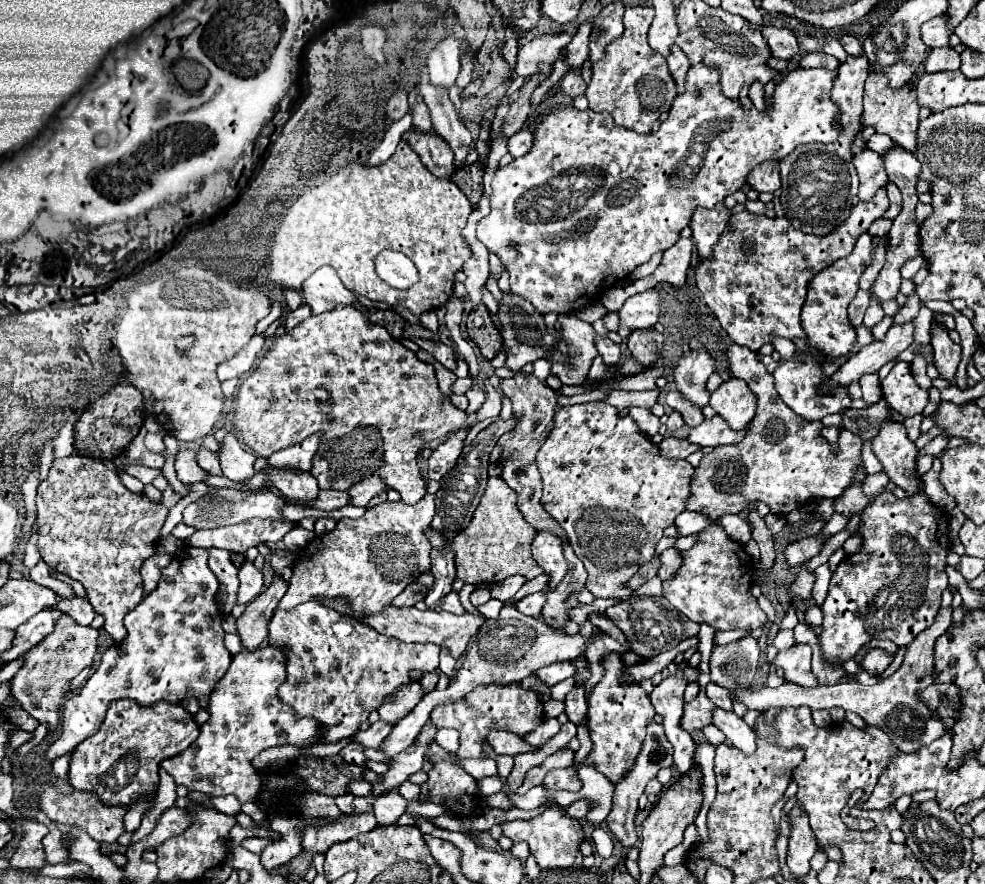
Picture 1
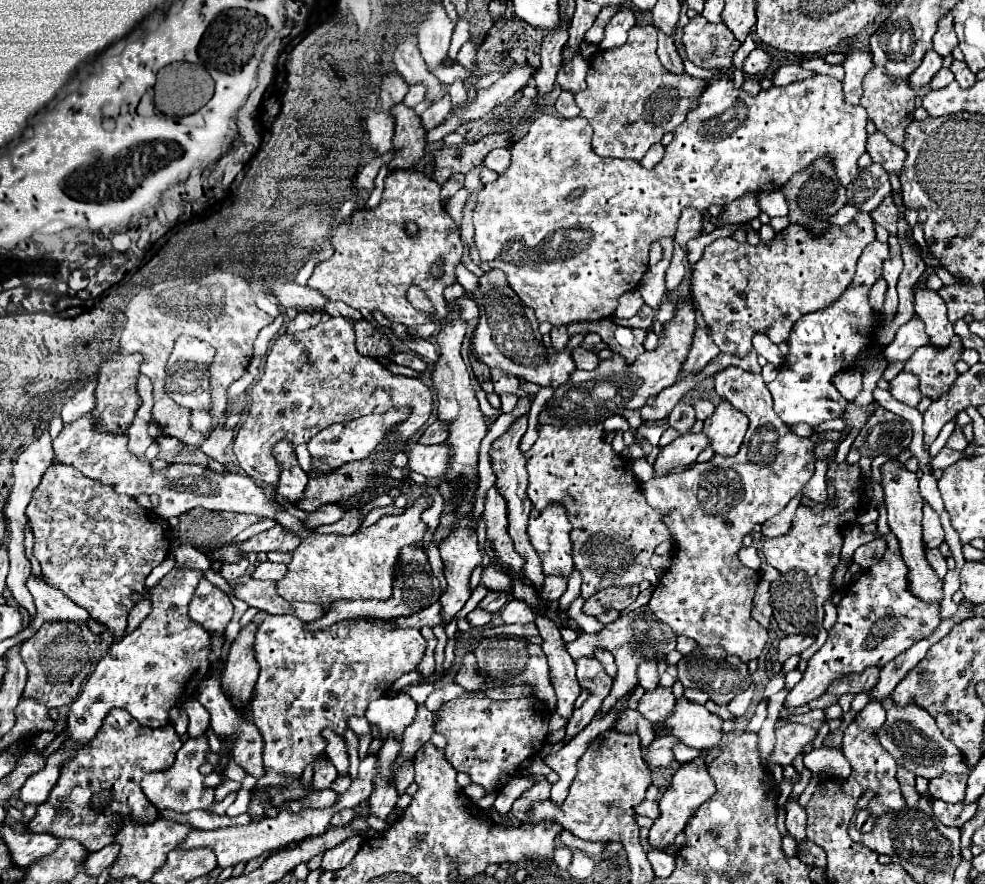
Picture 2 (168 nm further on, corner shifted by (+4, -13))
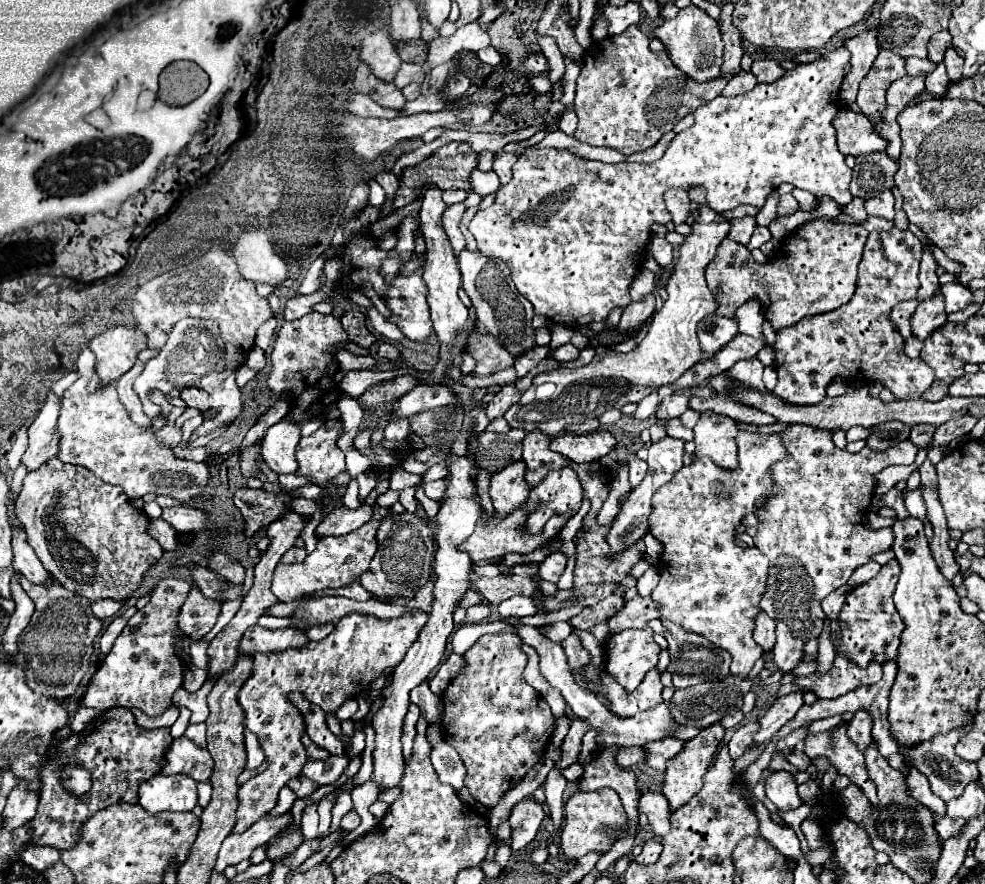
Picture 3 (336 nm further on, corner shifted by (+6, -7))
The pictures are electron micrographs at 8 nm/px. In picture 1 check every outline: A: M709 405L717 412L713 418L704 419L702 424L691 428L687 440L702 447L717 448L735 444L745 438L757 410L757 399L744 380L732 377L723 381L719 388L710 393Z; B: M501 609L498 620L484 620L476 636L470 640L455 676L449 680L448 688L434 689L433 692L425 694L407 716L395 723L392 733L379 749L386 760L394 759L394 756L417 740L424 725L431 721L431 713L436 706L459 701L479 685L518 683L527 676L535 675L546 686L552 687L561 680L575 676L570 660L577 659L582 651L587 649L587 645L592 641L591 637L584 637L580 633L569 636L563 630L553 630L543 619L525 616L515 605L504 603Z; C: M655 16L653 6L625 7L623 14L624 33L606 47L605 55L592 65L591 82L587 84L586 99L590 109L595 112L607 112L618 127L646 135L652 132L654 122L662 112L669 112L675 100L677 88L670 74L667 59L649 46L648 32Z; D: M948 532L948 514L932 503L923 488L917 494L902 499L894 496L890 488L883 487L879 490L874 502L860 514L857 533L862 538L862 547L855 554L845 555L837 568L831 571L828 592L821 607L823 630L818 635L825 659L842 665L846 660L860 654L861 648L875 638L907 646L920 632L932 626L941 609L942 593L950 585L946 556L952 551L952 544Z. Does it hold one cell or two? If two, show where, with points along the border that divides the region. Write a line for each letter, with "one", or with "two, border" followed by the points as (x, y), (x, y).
A: two, border (717, 414), (735, 430), (739, 430), (749, 423)
B: two, border (569, 661), (549, 663), (540, 667), (534, 674)
C: one
D: one

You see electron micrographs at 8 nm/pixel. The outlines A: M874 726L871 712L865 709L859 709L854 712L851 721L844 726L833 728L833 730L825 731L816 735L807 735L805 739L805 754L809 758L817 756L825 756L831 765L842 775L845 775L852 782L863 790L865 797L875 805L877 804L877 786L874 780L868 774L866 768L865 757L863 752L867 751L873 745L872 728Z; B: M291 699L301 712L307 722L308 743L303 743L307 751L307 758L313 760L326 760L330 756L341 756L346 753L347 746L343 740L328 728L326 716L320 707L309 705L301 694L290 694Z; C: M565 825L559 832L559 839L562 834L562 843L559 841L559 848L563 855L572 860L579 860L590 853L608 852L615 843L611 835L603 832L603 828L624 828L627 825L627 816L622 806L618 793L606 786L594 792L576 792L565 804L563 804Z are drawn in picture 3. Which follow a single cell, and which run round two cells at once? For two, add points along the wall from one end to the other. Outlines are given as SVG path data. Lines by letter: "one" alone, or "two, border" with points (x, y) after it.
A: two, border (846, 723), (847, 736), (863, 751)
B: two, border (308, 738), (320, 746), (331, 755)
C: one

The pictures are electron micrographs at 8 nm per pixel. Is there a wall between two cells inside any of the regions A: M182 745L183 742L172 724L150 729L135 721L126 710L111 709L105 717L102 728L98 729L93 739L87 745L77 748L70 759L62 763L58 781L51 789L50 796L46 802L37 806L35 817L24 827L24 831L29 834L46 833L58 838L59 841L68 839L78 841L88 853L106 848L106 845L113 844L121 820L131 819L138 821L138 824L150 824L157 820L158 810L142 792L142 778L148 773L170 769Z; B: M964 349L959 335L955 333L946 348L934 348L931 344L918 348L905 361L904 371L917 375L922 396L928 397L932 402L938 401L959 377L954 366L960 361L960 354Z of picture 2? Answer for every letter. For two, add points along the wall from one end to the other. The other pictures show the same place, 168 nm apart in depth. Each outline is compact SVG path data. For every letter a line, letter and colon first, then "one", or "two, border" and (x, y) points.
A: one
B: one

